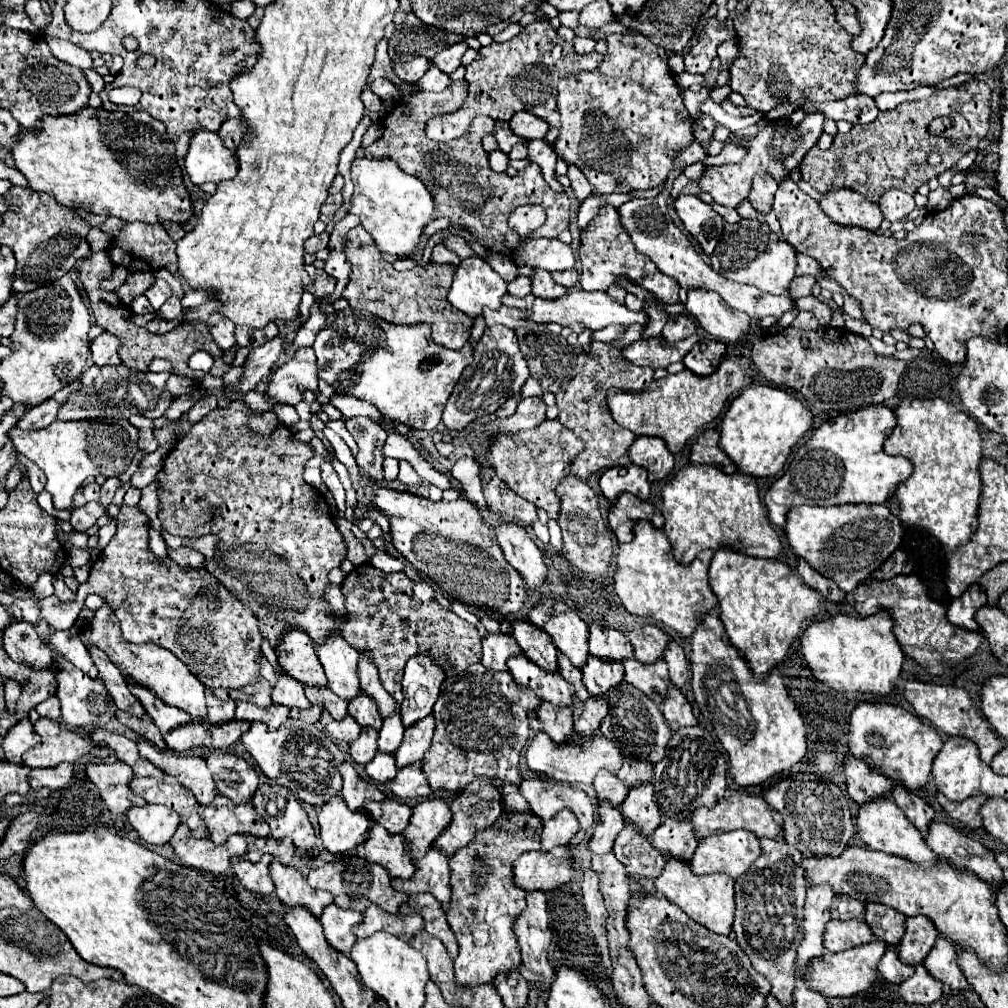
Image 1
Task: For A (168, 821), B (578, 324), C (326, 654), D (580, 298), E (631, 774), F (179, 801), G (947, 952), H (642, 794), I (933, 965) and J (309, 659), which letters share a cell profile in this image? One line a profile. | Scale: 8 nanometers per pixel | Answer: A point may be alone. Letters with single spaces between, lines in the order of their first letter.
A
B D
C
E
F
G I
H
J

